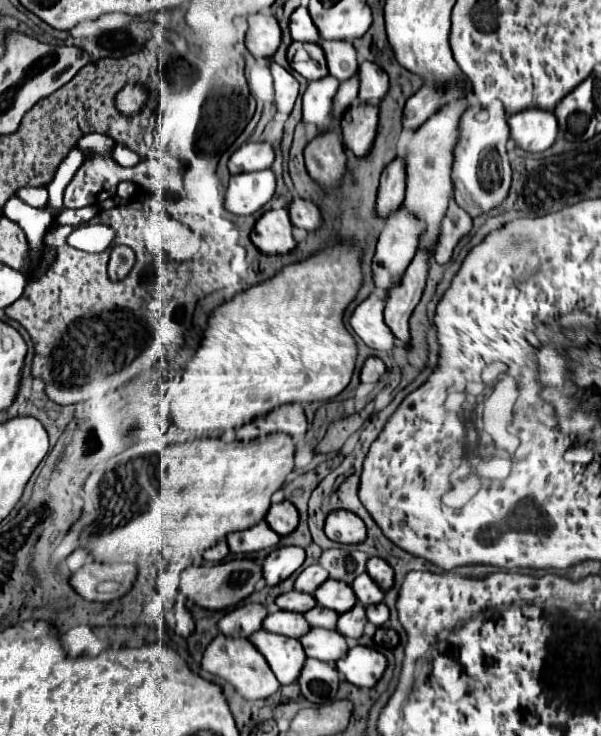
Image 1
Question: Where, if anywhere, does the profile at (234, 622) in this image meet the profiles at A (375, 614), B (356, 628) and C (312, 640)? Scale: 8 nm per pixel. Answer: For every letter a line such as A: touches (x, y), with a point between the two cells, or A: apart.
A: apart
B: apart
C: apart

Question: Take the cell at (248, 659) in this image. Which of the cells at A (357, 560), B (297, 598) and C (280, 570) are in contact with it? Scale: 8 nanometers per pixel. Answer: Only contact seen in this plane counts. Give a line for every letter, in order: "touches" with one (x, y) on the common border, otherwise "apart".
A: apart
B: apart
C: apart

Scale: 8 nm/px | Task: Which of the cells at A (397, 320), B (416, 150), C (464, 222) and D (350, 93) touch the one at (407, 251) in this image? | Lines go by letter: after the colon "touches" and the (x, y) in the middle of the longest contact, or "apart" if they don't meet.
A: touches (403, 271)
B: touches (419, 220)
C: apart
D: apart

